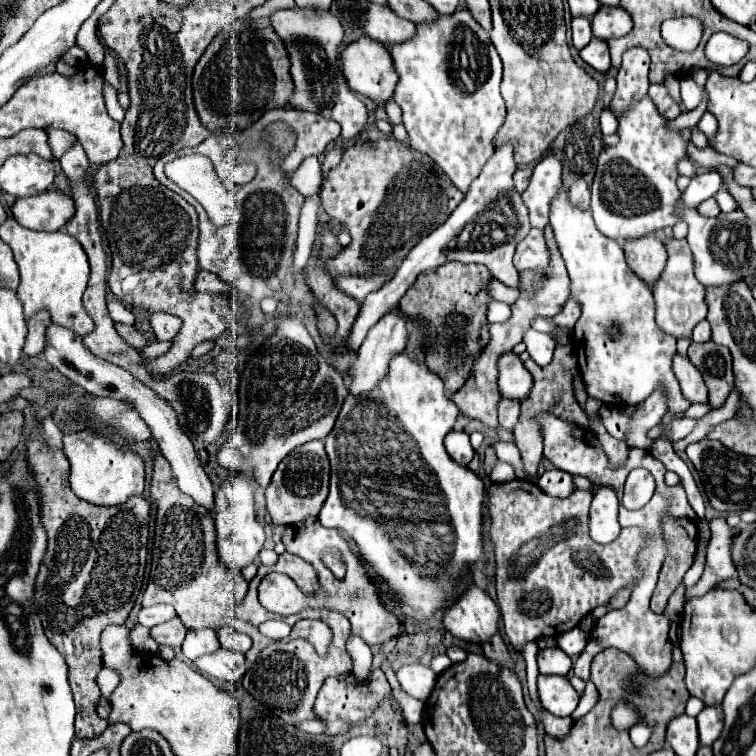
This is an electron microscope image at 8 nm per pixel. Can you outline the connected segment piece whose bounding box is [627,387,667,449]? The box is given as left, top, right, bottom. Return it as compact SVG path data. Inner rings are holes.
M657 387L641 405L637 405L637 411L631 417L631 425L627 431L627 445L649 449L653 441L647 437L647 431L657 423L661 423L665 413L667 413L667 393L663 387Z

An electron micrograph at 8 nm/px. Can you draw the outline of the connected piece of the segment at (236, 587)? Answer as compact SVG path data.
M163 455L153 459L153 479L151 479L151 499L157 507L155 519L155 539L153 539L153 559L149 585L143 593L143 607L169 603L175 607L179 619L187 629L211 627L219 631L221 627L233 627L247 633L253 639L253 651L249 651L249 663L253 663L261 649L269 645L269 637L261 635L257 627L241 621L233 613L233 605L241 601L247 593L247 581L241 573L229 571L221 557L217 555L217 535L213 515L199 507L189 495L181 493L173 481L171 467Z

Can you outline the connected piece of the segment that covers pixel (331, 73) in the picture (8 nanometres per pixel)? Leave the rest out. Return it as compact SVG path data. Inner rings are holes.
M293 9L293 11L275 11L271 15L273 29L283 39L289 59L291 59L291 77L295 83L295 93L291 97L291 105L295 109L321 113L323 117L335 119L341 125L341 137L351 139L355 137L367 121L367 107L359 97L349 89L337 59L337 47L343 39L341 23L327 11L319 13L313 9Z

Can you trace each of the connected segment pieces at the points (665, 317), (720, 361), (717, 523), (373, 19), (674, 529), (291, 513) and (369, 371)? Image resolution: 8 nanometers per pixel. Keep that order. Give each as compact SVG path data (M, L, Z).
M663 239L663 245L669 253L665 271L653 287L653 297L657 303L657 325L673 335L675 339L691 337L693 327L705 319L707 303L705 303L705 287L693 275L693 253L689 249L687 239Z
M713 341L691 343L689 361L703 375L703 381L709 389L709 405L719 409L733 391L733 363L729 349L715 345Z
M723 517L713 519L709 527L711 527L711 541L707 549L707 565L697 585L693 585L685 593L685 601L707 593L715 583L737 575L737 569L733 567L733 559L731 559L731 549L739 527L729 527Z
M369 1L365 11L365 33L381 41L385 47L401 43L415 33L415 23L409 19L401 19L389 5L379 5Z
M663 519L663 533L669 543L669 553L661 567L657 589L651 597L651 609L655 613L663 613L667 601L675 587L681 583L683 575L689 571L693 563L693 555L697 549L697 525L689 519Z
M311 441L295 451L291 451L277 467L265 497L267 511L273 519L273 525L301 523L307 517L317 517L329 493L329 459L323 449L323 441Z
M393 307L391 311L385 313L385 317L381 317L381 321L377 321L377 323L369 329L363 345L359 347L357 363L353 363L353 369L351 369L353 379L351 379L351 383L349 383L349 391L351 391L353 395L361 395L361 393L371 391L371 389L379 383L379 379L387 373L387 363L389 363L389 359L391 359L393 355L405 351L407 341L409 341L407 321L399 317L399 307Z

